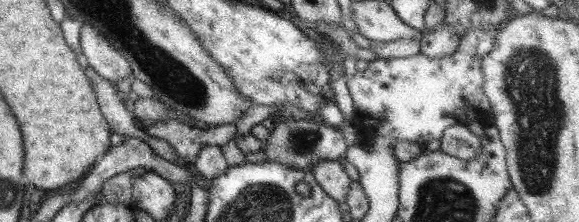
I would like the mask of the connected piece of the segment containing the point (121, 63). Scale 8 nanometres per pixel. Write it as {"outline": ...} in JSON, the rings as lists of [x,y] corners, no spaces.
{"outline":[[[83,23],[80,41],[82,53],[98,75],[113,83],[128,75],[132,77],[130,64],[93,27]]]}

